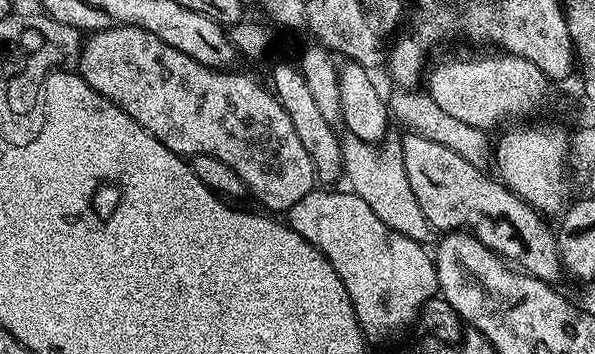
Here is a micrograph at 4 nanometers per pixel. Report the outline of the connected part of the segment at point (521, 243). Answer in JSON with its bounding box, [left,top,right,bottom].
[401,134,564,282]

